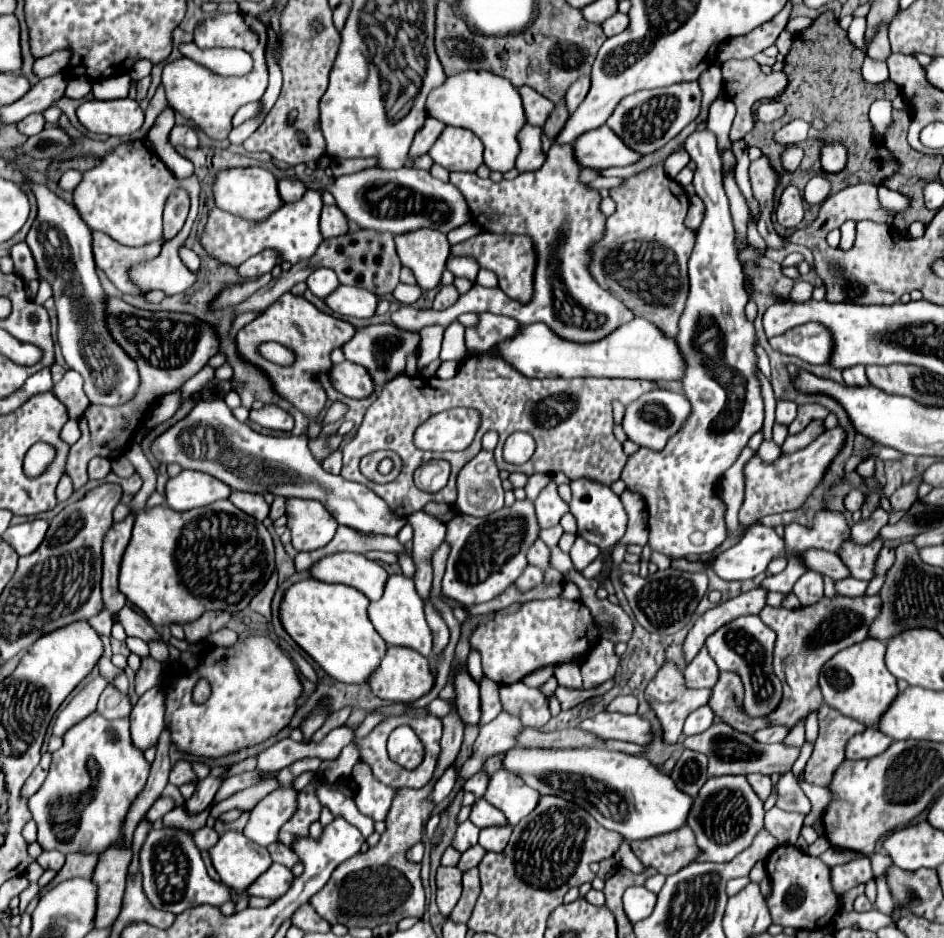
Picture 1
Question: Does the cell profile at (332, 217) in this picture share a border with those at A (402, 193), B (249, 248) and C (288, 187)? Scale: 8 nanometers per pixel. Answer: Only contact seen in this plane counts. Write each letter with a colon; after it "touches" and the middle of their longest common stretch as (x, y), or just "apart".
A: touches (342, 211)
B: touches (318, 222)
C: apart

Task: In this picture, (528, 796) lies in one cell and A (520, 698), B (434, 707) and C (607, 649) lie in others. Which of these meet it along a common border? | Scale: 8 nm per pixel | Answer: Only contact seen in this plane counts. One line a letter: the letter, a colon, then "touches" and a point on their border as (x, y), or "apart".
A: apart
B: apart
C: apart

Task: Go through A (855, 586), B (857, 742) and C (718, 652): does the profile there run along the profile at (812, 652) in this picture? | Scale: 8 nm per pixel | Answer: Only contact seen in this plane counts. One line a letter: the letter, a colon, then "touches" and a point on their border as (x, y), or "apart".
A: touches (850, 596)
B: apart
C: touches (772, 663)

